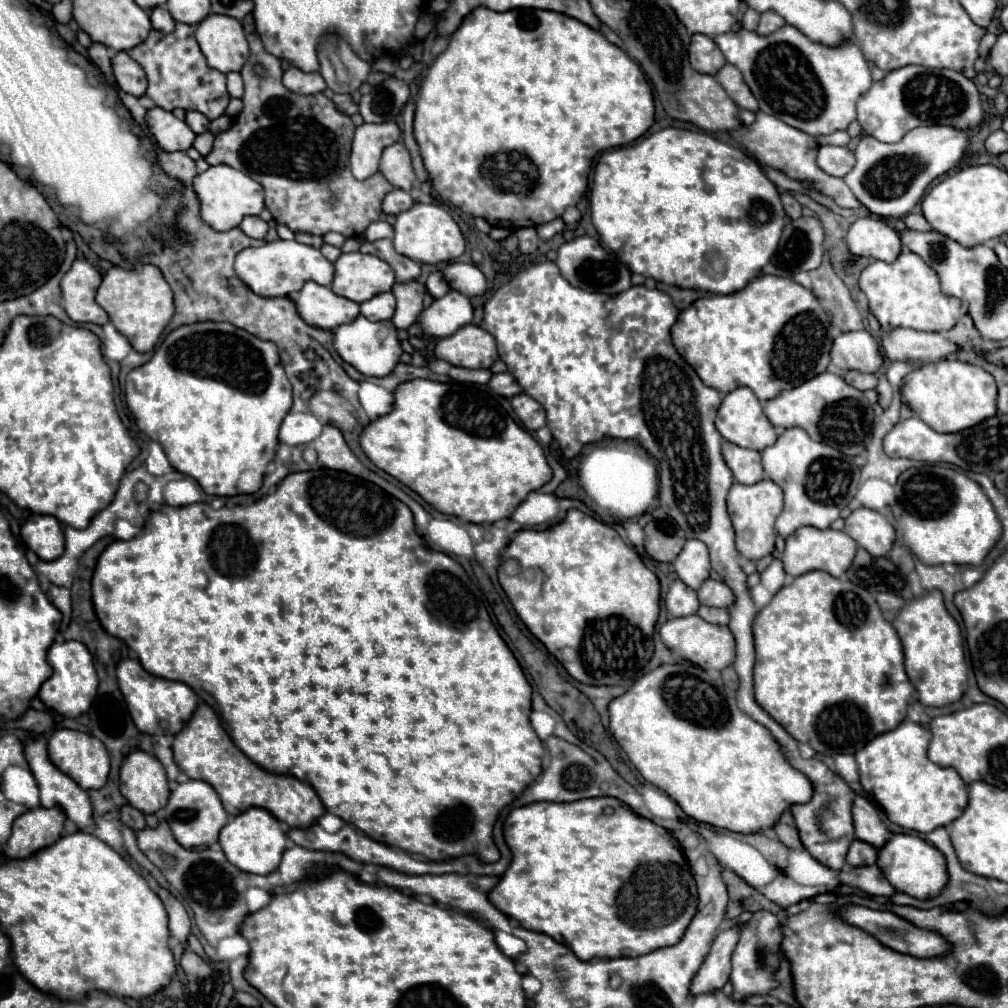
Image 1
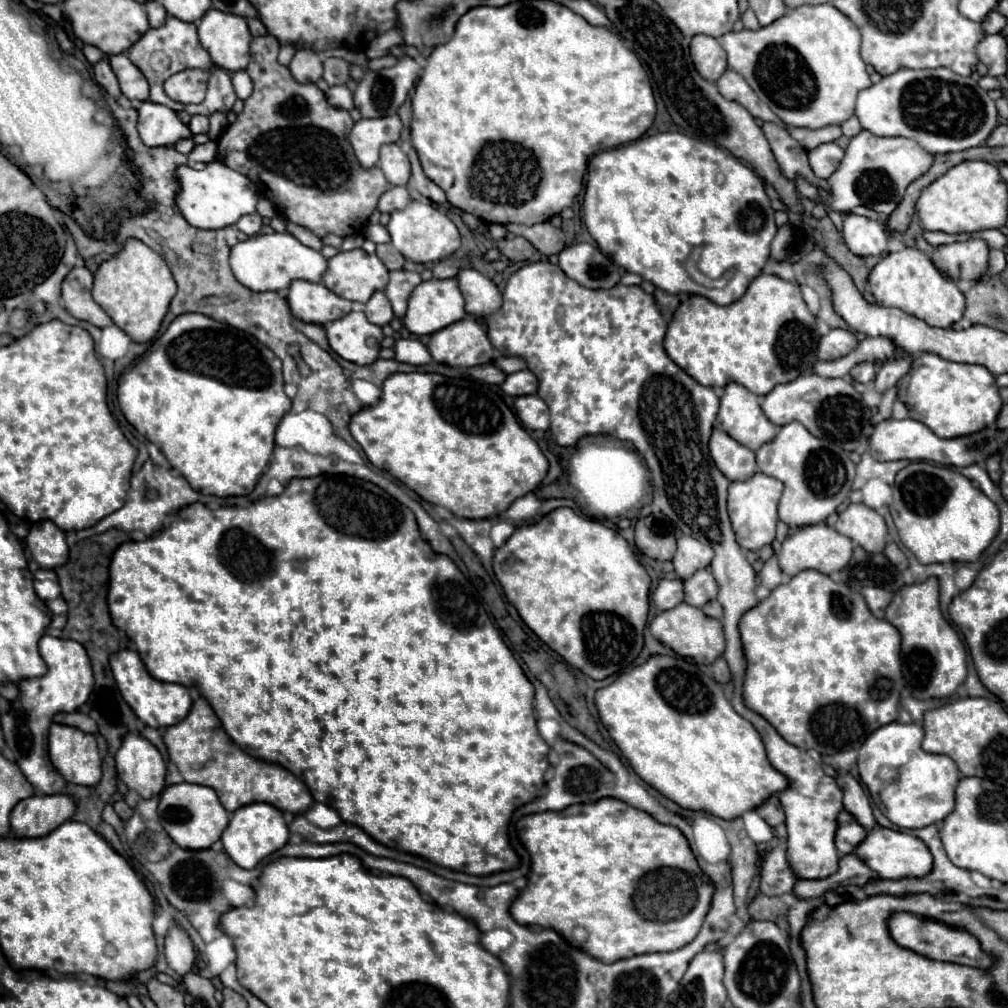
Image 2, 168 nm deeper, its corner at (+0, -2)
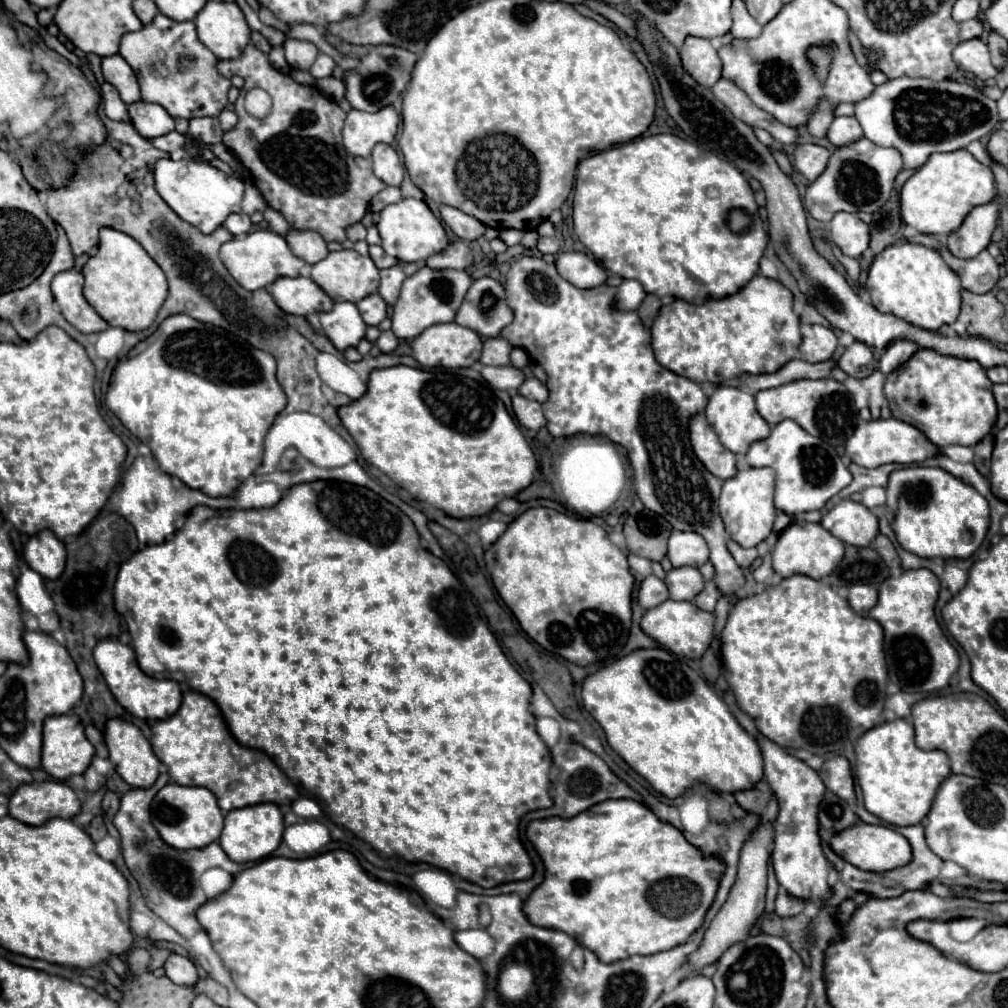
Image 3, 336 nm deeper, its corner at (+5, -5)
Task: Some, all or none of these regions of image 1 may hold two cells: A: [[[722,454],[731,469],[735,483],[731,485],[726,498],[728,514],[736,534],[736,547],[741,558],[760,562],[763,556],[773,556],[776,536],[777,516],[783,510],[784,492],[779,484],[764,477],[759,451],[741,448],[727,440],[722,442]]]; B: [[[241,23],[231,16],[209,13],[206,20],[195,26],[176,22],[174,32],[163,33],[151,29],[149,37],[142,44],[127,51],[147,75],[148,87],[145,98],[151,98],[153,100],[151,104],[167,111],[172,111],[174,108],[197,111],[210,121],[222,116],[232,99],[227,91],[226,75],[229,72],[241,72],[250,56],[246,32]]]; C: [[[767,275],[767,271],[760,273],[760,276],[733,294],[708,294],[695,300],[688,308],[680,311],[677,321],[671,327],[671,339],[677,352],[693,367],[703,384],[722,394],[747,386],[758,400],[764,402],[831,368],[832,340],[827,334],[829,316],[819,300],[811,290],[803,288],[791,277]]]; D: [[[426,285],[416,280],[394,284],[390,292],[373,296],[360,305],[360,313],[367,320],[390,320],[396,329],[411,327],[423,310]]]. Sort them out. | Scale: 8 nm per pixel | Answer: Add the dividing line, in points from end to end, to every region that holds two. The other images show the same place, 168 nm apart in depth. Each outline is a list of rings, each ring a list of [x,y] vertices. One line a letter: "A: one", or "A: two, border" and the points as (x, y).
A: two, border (763, 476), (754, 483), (735, 482)
B: two, border (195, 26), (194, 36), (206, 63), (210, 67), (226, 74)
C: one
D: two, border (392, 290), (395, 300), (395, 309), (391, 316), (392, 320)

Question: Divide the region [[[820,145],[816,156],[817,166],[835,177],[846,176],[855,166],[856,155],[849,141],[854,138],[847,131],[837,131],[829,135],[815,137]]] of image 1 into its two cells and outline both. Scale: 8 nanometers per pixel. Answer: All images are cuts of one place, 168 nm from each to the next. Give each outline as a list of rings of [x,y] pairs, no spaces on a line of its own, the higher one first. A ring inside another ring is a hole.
[[[837,131],[829,135],[821,135],[815,137],[816,142],[819,145],[832,145],[832,146],[850,146],[854,138],[847,133],[847,131]]]
[[[820,145],[816,156],[817,166],[835,177],[846,176],[855,166],[856,155],[851,146]]]

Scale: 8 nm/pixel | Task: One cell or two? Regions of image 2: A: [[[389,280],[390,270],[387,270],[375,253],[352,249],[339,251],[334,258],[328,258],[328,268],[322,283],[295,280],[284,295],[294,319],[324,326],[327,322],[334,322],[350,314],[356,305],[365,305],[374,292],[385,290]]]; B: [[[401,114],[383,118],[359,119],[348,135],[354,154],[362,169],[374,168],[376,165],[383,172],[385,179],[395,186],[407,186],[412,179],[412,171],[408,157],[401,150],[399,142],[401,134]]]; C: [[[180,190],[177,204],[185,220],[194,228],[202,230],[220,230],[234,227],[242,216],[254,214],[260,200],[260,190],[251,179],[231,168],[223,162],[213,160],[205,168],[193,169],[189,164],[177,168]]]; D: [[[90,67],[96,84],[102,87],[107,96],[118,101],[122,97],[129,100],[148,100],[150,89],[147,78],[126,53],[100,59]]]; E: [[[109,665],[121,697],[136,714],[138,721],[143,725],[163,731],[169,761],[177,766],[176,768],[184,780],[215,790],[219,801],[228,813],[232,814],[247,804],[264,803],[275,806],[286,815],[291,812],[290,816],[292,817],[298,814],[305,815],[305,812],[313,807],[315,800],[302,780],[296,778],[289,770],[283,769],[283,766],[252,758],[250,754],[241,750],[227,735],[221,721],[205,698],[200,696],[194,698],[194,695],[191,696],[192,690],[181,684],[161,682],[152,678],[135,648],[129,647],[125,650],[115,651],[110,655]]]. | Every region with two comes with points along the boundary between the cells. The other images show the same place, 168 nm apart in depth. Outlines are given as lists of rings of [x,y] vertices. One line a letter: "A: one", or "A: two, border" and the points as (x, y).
A: two, border (321, 283), (328, 289), (350, 299), (356, 304)
B: two, border (398, 143), (386, 143), (379, 150), (378, 164)
C: one
D: two, border (108, 57), (110, 68), (118, 82), (122, 96)
E: two, border (194, 698), (185, 717), (162, 730)

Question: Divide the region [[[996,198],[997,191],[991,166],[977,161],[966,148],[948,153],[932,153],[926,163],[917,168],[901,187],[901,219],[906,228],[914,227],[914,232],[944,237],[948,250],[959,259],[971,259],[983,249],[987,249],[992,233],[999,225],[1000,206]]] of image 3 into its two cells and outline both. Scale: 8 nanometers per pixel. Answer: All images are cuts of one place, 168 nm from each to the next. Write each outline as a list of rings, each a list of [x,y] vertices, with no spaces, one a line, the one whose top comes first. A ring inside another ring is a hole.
[[[966,148],[948,153],[932,153],[926,163],[917,168],[901,187],[901,219],[906,228],[914,227],[914,232],[946,238],[949,233],[959,229],[972,207],[990,203],[996,198],[991,166],[977,161]]]
[[[996,199],[972,207],[959,229],[946,236],[948,250],[959,259],[976,257],[991,242],[992,233],[999,225],[999,216],[1000,206]]]

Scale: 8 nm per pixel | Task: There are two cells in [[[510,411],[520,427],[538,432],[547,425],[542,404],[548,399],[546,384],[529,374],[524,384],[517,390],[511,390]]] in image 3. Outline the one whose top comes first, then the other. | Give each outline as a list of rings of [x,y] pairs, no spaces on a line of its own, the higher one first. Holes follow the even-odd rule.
[[[529,374],[524,384],[517,389],[517,393],[527,399],[538,401],[543,404],[548,399],[549,391],[546,384],[541,383],[536,377]]]
[[[511,390],[510,396],[510,411],[517,420],[520,427],[535,430],[538,432],[541,428],[547,425],[542,404],[538,401],[523,397],[517,390]]]

